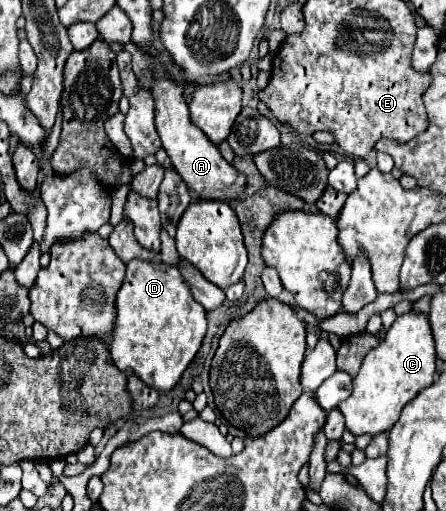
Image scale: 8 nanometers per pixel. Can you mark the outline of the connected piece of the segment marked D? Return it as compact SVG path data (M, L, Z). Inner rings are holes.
M143 260L127 264L127 276L117 292L117 322L110 344L111 360L119 370L135 374L159 392L167 392L199 352L205 332L207 312L191 296L175 266Z

